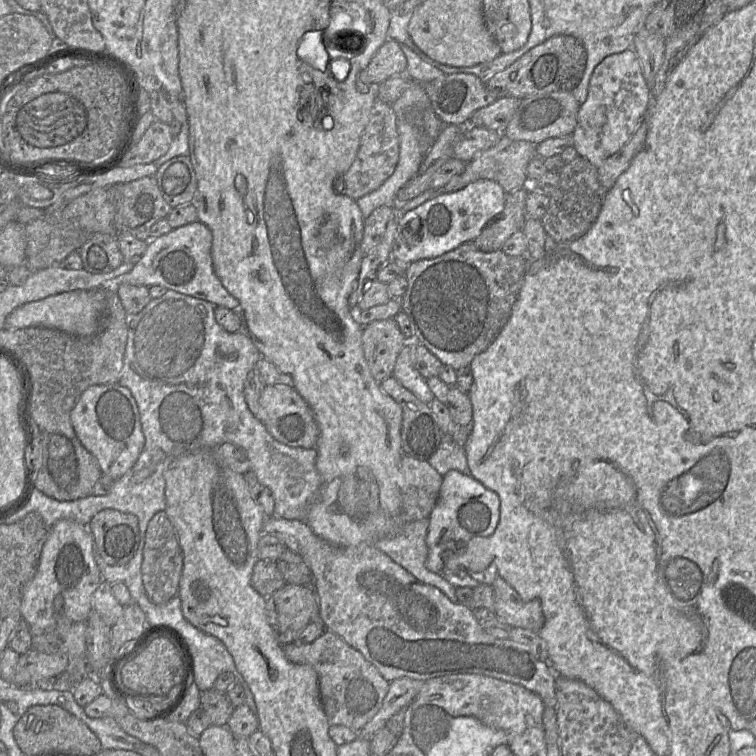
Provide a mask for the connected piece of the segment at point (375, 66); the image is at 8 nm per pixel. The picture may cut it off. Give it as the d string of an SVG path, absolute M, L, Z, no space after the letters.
M387 40L372 57L367 71L369 81L378 86L387 79L406 74L407 60L400 43Z

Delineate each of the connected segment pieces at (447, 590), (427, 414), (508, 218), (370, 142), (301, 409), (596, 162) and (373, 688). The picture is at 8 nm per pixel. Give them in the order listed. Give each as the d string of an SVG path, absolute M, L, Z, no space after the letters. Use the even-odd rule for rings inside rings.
M429 517L408 524L400 533L378 540L374 546L420 582L438 588L450 601L458 603L456 587L426 566L428 527Z
M393 375L384 379L380 386L402 408L403 455L428 461L438 449L443 437L430 405L402 386Z
M529 185L506 193L505 207L482 230L473 244L483 252L501 249L511 235L522 227L527 219L525 203Z
M376 99L369 122L360 139L360 146L351 167L342 177L333 183L333 189L339 194L354 200L379 188L395 171L399 160L400 140L397 129L397 117L390 104Z
M278 384L264 386L260 397L260 404L266 412L265 427L279 442L300 448L316 448L319 429L314 416L294 387Z
M634 49L613 54L602 60L594 69L589 82L588 96L578 112L578 123L571 134L573 147L579 156L586 158L597 169L605 160L619 151L632 137L649 107L649 86L643 76L639 58Z
M325 630L311 643L291 642L283 646L286 658L296 664L311 666L318 674L321 702L330 725L343 725L360 732L380 709L389 690L388 682L365 657L336 633Z

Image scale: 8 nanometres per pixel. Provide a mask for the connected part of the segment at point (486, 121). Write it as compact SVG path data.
M498 98L492 104L477 110L469 122L474 127L502 131L520 104L521 100L518 98Z

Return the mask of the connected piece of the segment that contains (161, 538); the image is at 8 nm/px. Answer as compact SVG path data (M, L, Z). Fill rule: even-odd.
M159 511L148 523L141 565L142 583L150 602L158 605L164 604L178 595L182 568L182 549L179 545L174 528L165 511Z

